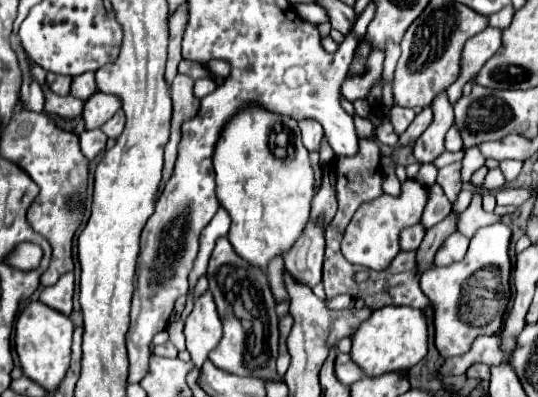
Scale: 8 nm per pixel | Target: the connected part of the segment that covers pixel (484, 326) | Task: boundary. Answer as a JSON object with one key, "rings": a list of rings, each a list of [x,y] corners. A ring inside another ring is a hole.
{"rings":[[[503,223],[483,227],[471,239],[463,261],[449,267],[433,267],[433,271],[425,271],[421,275],[421,291],[429,297],[433,307],[435,347],[443,359],[463,355],[479,335],[499,333],[511,299],[511,263],[507,255],[509,237],[511,231]]]}

